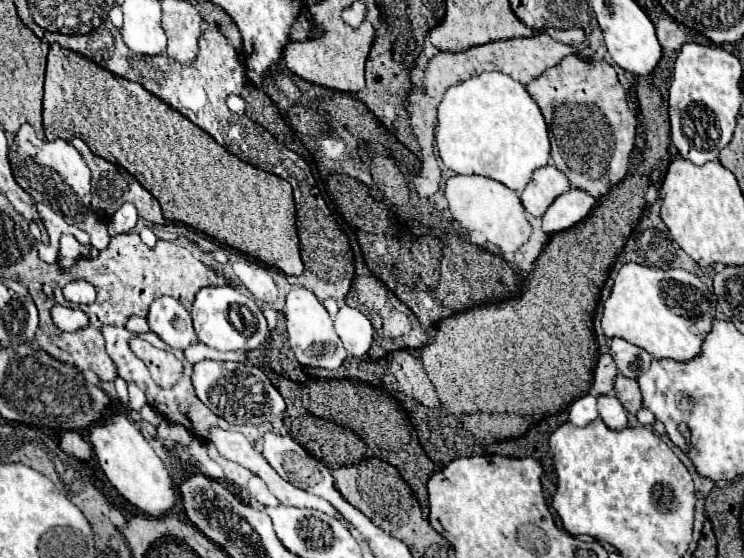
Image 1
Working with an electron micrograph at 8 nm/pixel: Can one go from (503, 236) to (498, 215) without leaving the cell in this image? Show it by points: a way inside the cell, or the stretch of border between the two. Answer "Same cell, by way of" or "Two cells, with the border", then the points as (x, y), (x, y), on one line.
Same cell, by way of (497, 226)

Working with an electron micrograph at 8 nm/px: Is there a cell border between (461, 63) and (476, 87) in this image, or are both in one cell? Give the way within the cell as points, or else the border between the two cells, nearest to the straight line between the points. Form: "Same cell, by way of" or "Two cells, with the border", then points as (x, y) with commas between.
Two cells, with the border (435, 142), (437, 113), (448, 88), (460, 85), (462, 82), (480, 74), (491, 72), (507, 74), (525, 85)

